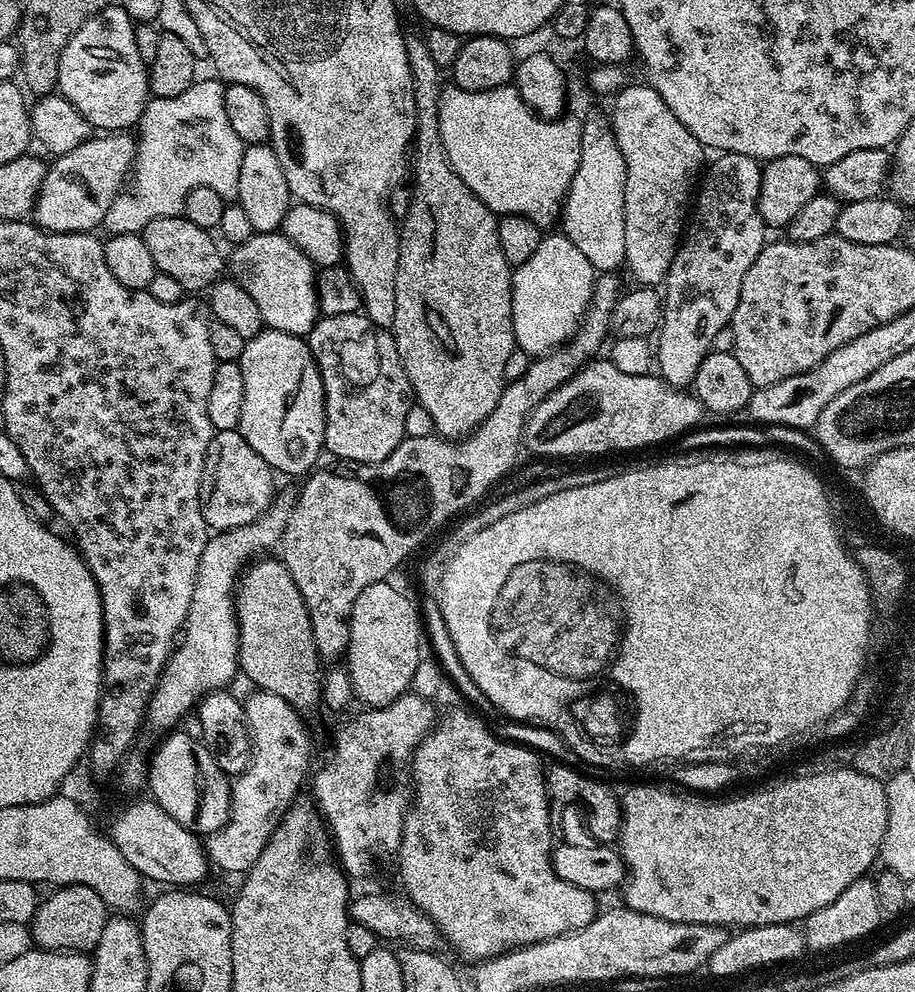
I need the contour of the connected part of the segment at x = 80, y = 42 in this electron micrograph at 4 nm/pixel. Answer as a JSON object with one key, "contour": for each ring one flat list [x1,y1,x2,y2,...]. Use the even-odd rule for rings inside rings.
{"contour":[[119,6,104,8,82,30,70,38,66,50,62,50,62,58,58,62,58,92,64,96,86,118,93,129,118,132,121,130,132,130,139,125,144,107,148,104,150,93,148,90,148,70,142,58,138,54,138,42,134,42,136,24,128,16,126,10]]}

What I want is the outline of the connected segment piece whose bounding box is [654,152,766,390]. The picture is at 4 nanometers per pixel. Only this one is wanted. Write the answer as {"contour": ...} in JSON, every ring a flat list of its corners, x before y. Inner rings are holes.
{"contour":[[737,152,715,158,699,181,686,235,662,281,662,315,654,340,654,364,661,380,681,390,695,381,698,366,713,351,716,335,731,325,742,294,742,278,746,278,746,270,766,243,766,225,759,206,761,161]]}

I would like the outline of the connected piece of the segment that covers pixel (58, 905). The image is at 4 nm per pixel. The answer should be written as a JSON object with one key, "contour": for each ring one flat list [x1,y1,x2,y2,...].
{"contour":[[66,884,57,887,36,905,30,921,32,944,49,950,92,950,110,919,110,909,103,899,86,885]]}

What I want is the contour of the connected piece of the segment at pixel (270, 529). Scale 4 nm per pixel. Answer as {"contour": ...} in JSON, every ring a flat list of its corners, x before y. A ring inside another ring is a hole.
{"contour":[[277,495,267,509,255,516,246,526,231,528,225,532,217,532,209,539,206,550,202,550,202,562,198,562,198,578,194,578,194,595,190,597,190,610,186,614,186,622,182,629,182,635,178,643,172,649,172,655,168,658,168,665,164,667,164,673,160,675,160,681,156,683,156,689,152,691,152,697,148,700,146,709,147,727,152,727,160,734,175,729,176,724,188,711,195,709,200,701,209,692,218,692,229,687,235,676,238,676,240,667,240,655,238,654,238,624,236,622,236,585,241,572,249,563,279,545,286,530,286,522,292,513,294,500,290,495]]}

